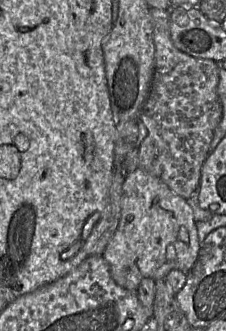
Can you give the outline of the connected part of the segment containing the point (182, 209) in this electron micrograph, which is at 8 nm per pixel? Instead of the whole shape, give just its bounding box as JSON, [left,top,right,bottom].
[103,167,199,292]

